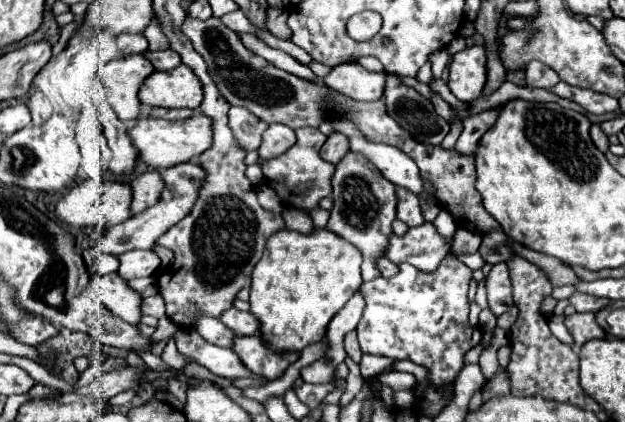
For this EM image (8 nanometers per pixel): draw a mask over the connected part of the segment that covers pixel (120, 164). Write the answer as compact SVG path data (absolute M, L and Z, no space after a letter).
M112 109L104 111L100 115L100 121L104 125L108 147L114 153L112 161L108 163L108 171L112 171L114 175L122 175L122 173L132 171L138 153L136 153L136 147L130 141L128 125L124 121L120 121Z

